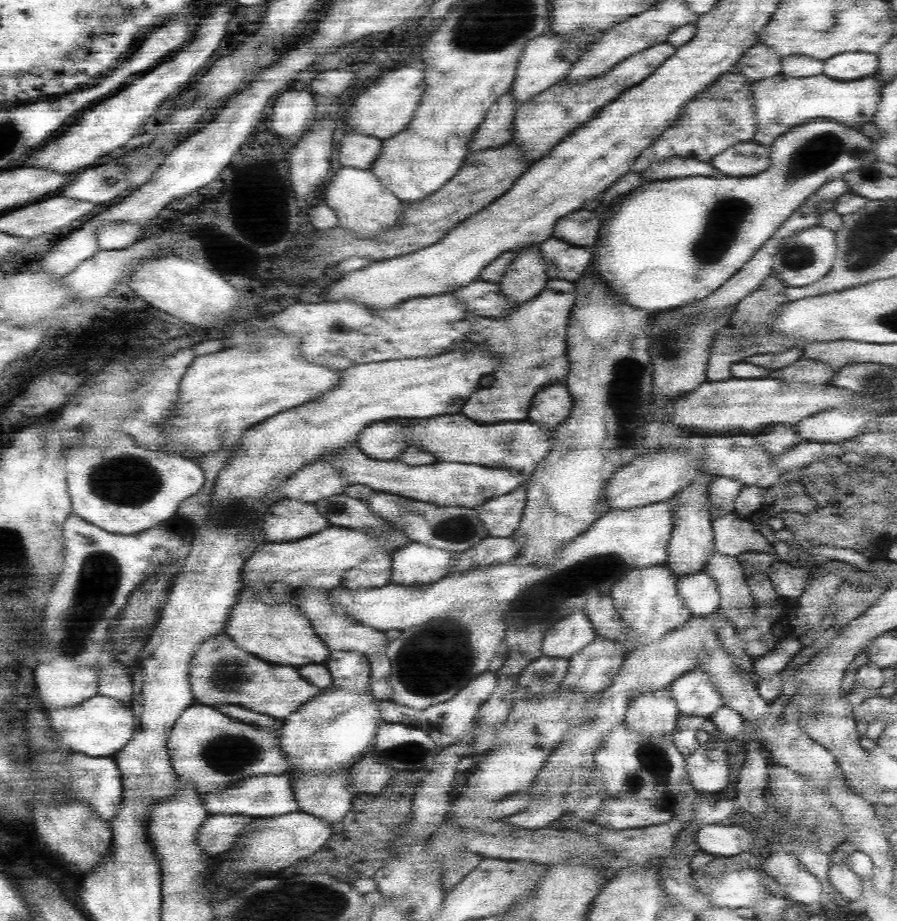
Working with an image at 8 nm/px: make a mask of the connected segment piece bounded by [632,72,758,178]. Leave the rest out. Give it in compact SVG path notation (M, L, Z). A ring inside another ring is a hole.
M730 72L730 74L722 76L722 78L718 78L712 86L708 86L704 92L700 92L698 100L692 100L692 102L688 102L688 104L684 106L684 112L682 112L680 118L676 120L676 126L674 126L674 128L668 128L650 148L646 148L646 150L638 156L638 160L632 164L632 172L642 178L642 174L644 174L646 170L650 170L652 164L670 160L670 158L674 158L674 156L678 156L678 158L690 158L690 160L700 160L700 162L706 162L706 160L712 162L710 158L718 156L718 154L724 152L724 150L730 150L730 146L736 146L738 142L748 142L748 140L752 140L752 136L756 136L756 132L758 132L756 114L754 114L756 106L754 106L754 102L750 104L750 98L742 98L742 96L738 94L738 92L746 90L748 86L750 86L750 82L748 82L746 76L742 76L742 74ZM716 110L734 110L736 122L726 122L724 118L718 118L718 120L716 120L716 118L714 118L714 116L716 116Z

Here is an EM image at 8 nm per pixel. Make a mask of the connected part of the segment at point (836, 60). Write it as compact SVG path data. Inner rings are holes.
M844 52L840 56L824 60L824 76L834 80L860 80L872 74L878 74L880 54L872 52Z

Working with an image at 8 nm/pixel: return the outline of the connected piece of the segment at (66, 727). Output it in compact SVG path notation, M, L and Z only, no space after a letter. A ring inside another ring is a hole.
M94 696L78 706L52 710L50 722L56 734L60 734L62 742L66 742L70 750L74 752L78 750L84 752L86 756L102 756L102 758L116 756L120 750L124 750L132 742L132 736L136 732L136 718L132 708L108 696Z

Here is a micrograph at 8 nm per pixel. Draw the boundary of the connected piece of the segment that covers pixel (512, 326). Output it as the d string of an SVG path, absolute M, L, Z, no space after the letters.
M550 280L546 290L540 292L534 300L520 304L520 308L516 308L510 316L506 318L478 318L472 326L474 330L470 330L470 334L466 334L466 346L462 350L474 350L474 352L490 352L490 354L498 354L498 358L502 358L504 366L498 366L498 370L494 370L494 394L490 390L482 390L478 388L472 398L464 404L464 412L460 414L468 414L470 420L480 422L480 424L500 424L500 422L526 422L530 420L530 408L532 408L532 400L536 396L538 390L542 390L544 386L550 384L564 384L566 376L570 374L570 362L568 362L568 322L574 310L574 300L576 300L576 288L574 282L564 282L564 280Z

